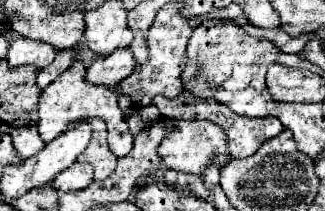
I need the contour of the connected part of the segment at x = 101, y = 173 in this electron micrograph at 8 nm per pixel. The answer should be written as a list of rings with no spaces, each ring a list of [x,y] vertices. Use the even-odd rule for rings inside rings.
[[[89,118],[93,124],[93,138],[85,152],[79,156],[79,162],[91,162],[95,168],[95,180],[105,180],[117,166],[115,154],[107,146],[107,128],[99,118]]]

